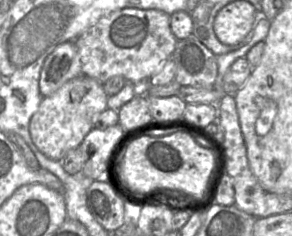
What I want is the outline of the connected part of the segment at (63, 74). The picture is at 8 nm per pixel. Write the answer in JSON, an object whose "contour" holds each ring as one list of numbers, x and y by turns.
{"contour":[[74,41,59,44,45,59,39,78,39,92,50,96,67,81,81,76,82,66]]}

